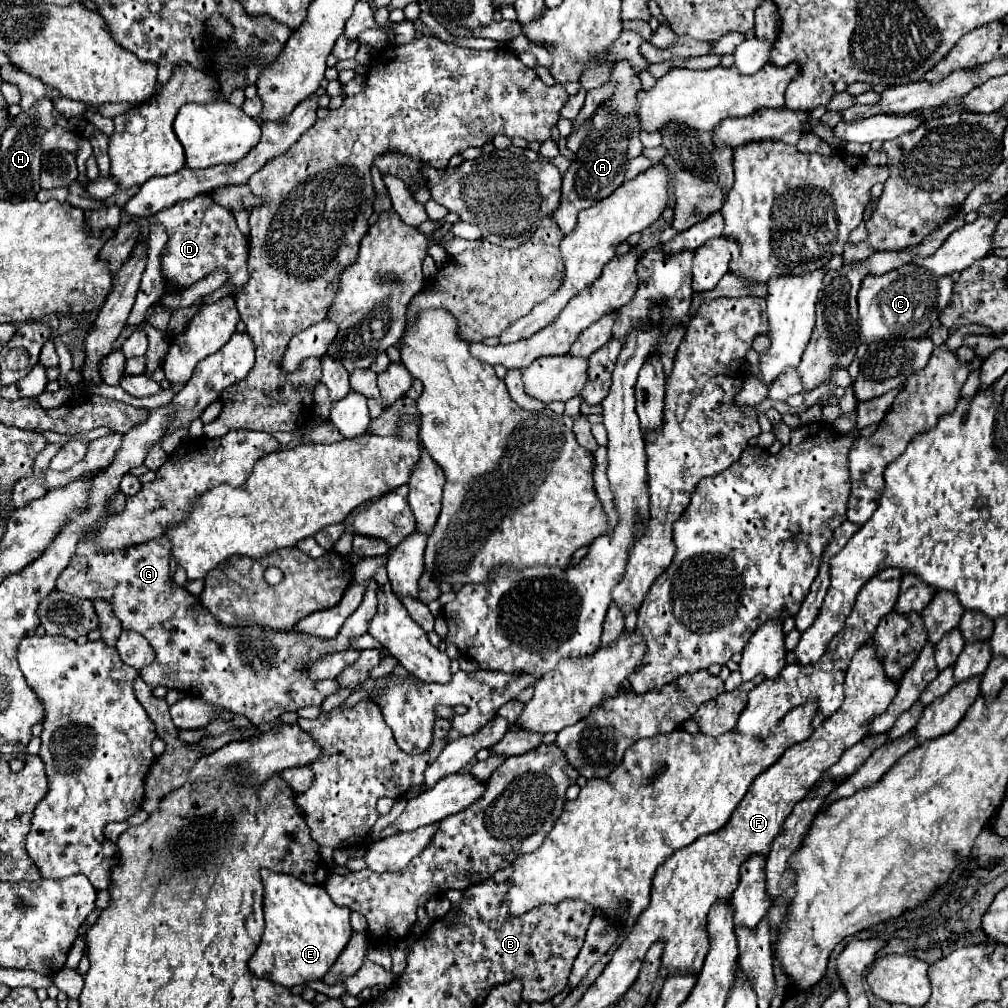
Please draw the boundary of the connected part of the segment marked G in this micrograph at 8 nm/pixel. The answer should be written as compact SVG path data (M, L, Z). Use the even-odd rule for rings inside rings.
M91 527L77 543L71 563L57 579L57 589L81 599L107 599L113 603L113 611L123 629L137 631L149 641L155 651L155 661L139 671L149 687L163 685L191 697L203 697L235 715L245 715L259 729L275 723L283 713L301 707L321 707L325 697L337 693L341 685L335 681L309 683L301 667L329 651L349 649L349 639L363 635L369 619L377 613L377 581L371 579L361 605L345 621L333 643L321 643L321 639L297 639L297 635L289 635L289 631L219 627L219 623L215 623L215 619L199 605L197 597L175 587L171 581L169 539L157 537L149 543L141 543L141 547L129 547L129 551L93 555L89 543L85 543L93 531L97 531L97 527Z

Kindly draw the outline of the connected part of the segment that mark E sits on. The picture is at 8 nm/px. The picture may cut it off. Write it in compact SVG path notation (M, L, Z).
M261 869L261 877L265 885L265 931L263 943L259 943L257 951L249 959L249 969L257 977L283 987L323 979L351 937L351 911L347 907L337 907L323 887L303 883L289 873Z

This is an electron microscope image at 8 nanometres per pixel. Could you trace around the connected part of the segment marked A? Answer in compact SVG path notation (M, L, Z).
M619 61L615 63L611 81L615 81L617 87L615 93L609 97L609 111L605 111L605 115L597 115L597 131L589 135L589 143L585 143L585 147L577 151L579 157L575 157L569 171L563 175L561 207L557 209L557 215L553 215L563 235L569 235L575 229L577 213L581 209L595 205L597 201L609 197L617 187L621 187L629 159L637 157L643 149L637 123L633 123L633 95L637 95L637 91L641 89L637 73L627 61Z

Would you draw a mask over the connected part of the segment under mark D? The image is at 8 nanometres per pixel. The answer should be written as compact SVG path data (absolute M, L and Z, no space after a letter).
M197 195L195 199L179 201L175 207L159 211L153 217L155 217L155 221L159 221L165 227L165 231L169 235L167 245L165 245L165 253L161 257L161 277L165 283L173 283L173 287L185 289L185 287L191 287L193 283L197 283L199 279L207 277L209 273L223 269L223 271L227 271L225 285L231 285L229 295L237 297L243 291L243 287L247 283L247 237L239 231L231 211L217 205L211 195Z

